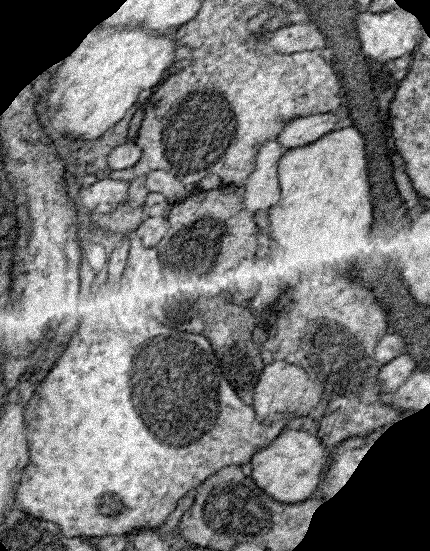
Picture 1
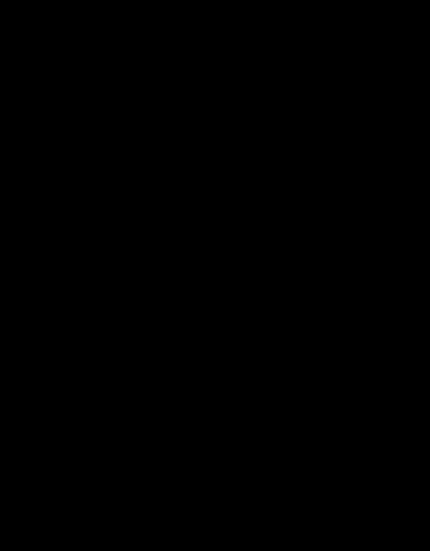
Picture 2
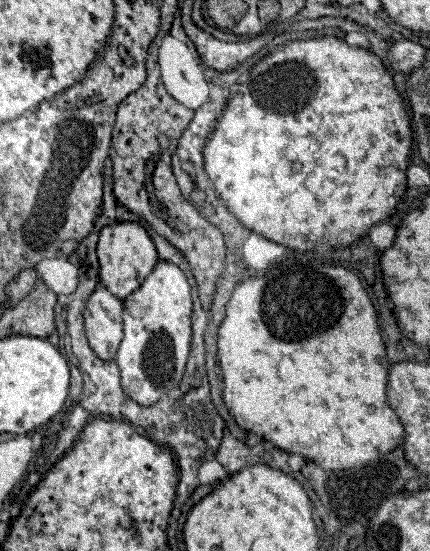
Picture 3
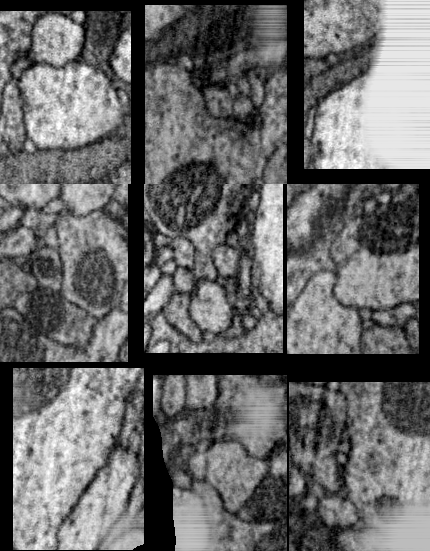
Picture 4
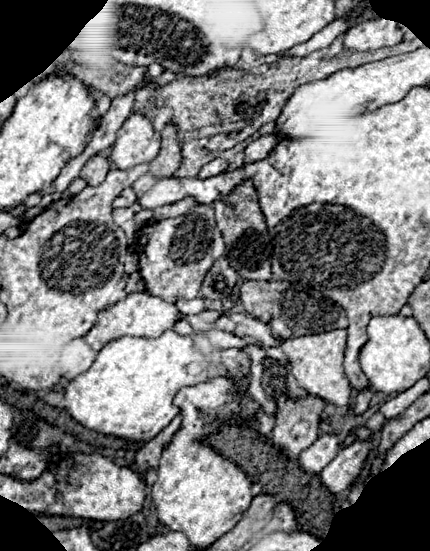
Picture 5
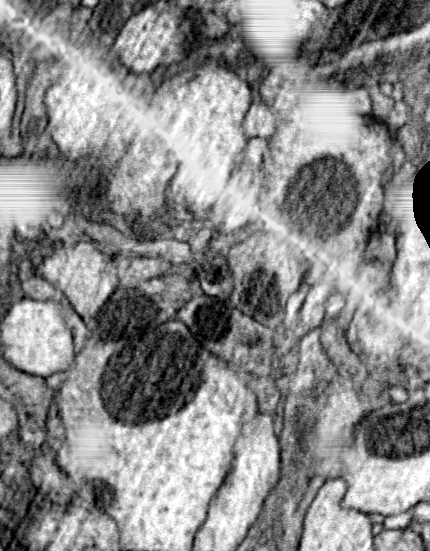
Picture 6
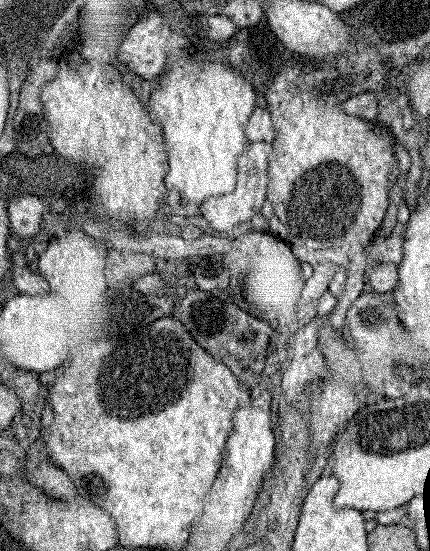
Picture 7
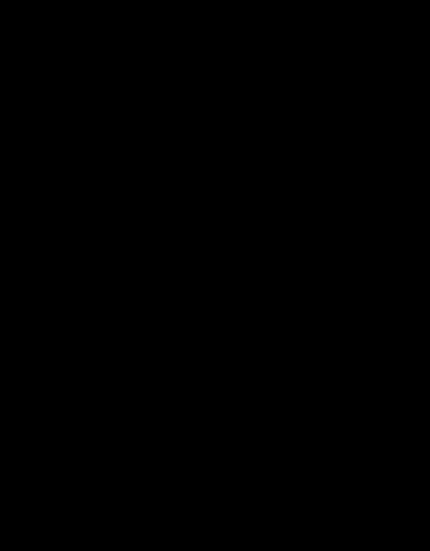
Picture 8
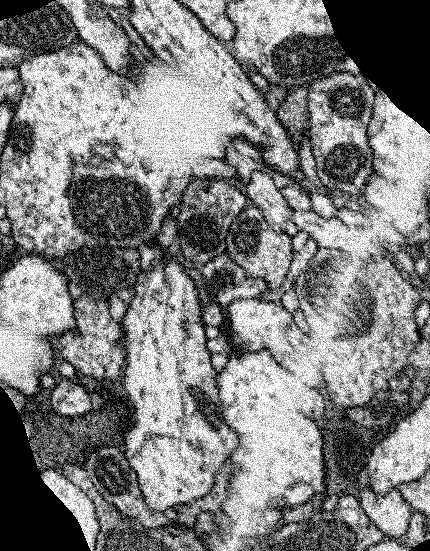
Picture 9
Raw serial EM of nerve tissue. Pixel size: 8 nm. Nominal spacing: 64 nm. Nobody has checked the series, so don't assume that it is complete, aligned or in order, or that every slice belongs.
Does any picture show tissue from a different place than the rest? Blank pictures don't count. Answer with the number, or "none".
3

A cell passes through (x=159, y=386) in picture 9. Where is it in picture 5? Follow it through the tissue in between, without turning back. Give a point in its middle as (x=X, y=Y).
(x=199, y=491)

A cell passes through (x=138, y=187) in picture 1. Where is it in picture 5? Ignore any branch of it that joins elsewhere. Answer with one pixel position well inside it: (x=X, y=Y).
(x=143, y=183)

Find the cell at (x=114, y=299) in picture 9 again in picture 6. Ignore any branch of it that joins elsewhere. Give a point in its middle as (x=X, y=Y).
(x=131, y=271)

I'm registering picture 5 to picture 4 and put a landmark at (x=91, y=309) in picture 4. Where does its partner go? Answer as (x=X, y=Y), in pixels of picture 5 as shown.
(x=214, y=223)

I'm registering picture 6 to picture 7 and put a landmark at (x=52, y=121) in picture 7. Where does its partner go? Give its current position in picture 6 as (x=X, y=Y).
(x=57, y=125)

